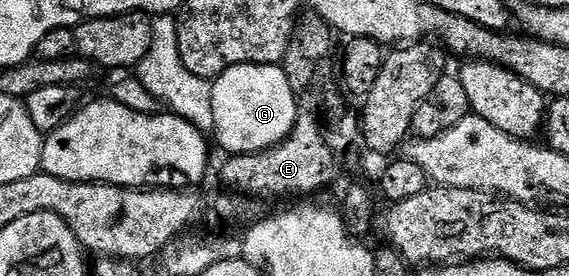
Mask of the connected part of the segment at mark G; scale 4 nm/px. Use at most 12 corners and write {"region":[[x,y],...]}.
{"region":[[281,65],[213,79],[212,134],[227,155],[289,134],[299,99]]}

